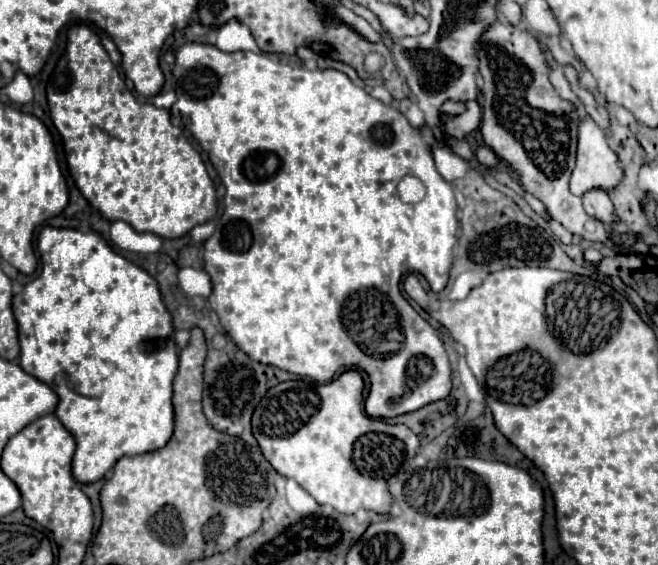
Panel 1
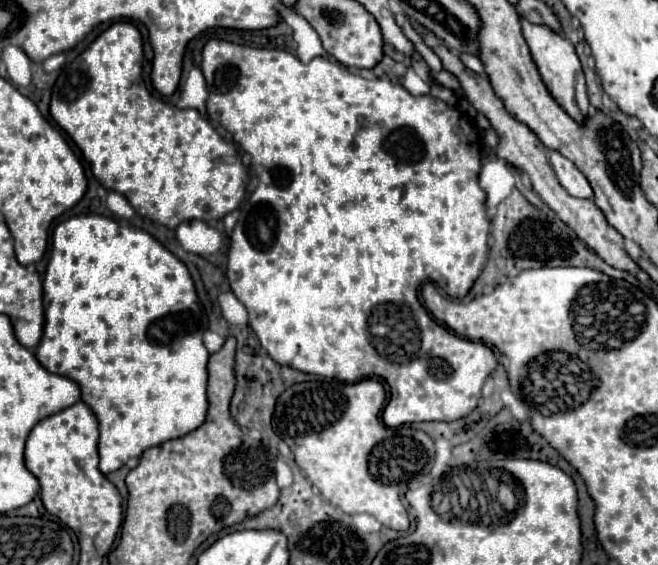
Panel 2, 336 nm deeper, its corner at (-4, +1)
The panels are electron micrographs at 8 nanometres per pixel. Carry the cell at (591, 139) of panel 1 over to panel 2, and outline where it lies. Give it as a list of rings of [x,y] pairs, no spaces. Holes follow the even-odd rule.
[[[520,18],[522,30],[524,30],[524,38],[528,42],[530,54],[534,64],[538,66],[538,72],[544,80],[544,84],[548,86],[550,94],[556,98],[556,102],[576,120],[576,122],[584,122],[584,118],[588,116],[588,94],[586,94],[586,82],[584,82],[584,72],[580,66],[580,60],[576,56],[574,46],[562,36],[556,34],[554,30],[550,30],[548,26],[540,26],[540,24],[532,24],[526,18]]]

